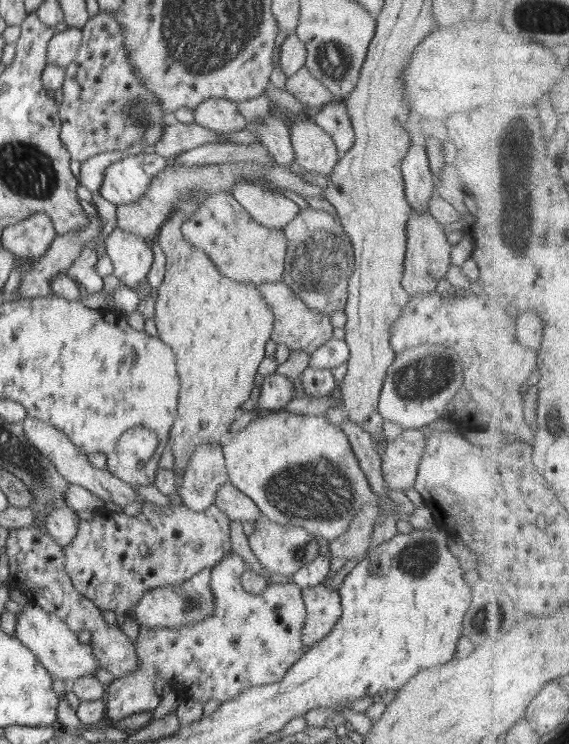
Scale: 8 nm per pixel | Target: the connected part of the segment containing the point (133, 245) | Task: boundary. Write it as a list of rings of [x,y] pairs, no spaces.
[[[116,227],[104,242],[113,264],[113,275],[123,286],[135,288],[147,282],[154,261],[152,243],[132,232]]]

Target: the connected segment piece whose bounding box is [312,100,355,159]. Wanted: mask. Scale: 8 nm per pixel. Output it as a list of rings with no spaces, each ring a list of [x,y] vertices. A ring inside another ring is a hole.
[[[344,100],[324,105],[319,113],[312,115],[312,119],[333,138],[338,157],[341,159],[355,141],[353,126]]]

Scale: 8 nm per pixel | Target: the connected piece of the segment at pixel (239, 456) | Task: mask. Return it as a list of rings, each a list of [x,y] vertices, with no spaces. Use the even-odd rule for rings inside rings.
[[[283,409],[258,411],[258,416],[244,430],[225,437],[223,452],[231,486],[248,496],[261,510],[262,517],[275,523],[304,528],[315,537],[323,536],[331,541],[348,531],[350,521],[364,506],[381,508],[381,498],[368,486],[366,473],[362,471],[348,438],[325,415],[296,414]]]

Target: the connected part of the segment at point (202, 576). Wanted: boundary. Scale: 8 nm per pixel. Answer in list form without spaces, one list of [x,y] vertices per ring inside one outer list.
[[[211,568],[202,569],[190,579],[176,585],[156,587],[142,594],[138,604],[130,610],[131,616],[139,625],[146,627],[180,628],[186,624],[196,624],[214,614],[214,593],[210,587]]]

